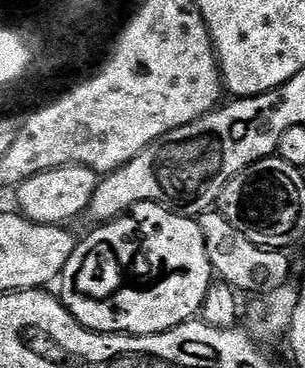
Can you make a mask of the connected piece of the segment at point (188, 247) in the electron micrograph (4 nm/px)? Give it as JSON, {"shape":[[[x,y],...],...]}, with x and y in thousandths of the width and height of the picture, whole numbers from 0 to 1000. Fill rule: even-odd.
{"shape":[[[472,546],[452,557],[433,557],[423,576],[400,579],[374,601],[357,601],[344,611],[315,614],[275,647],[256,652],[246,682],[233,704],[220,704],[220,726],[200,739],[193,755],[193,804],[200,826],[220,834],[220,845],[275,894],[298,897],[302,905],[390,905],[400,910],[433,910],[443,916],[492,916],[511,905],[541,905],[551,894],[587,889],[603,872],[636,870],[659,848],[659,826],[679,802],[679,780],[705,761],[705,745],[692,726],[692,704],[679,704],[679,660],[666,660],[666,628],[656,598],[610,590],[603,579],[574,579],[538,557],[511,557],[492,546]]]}

